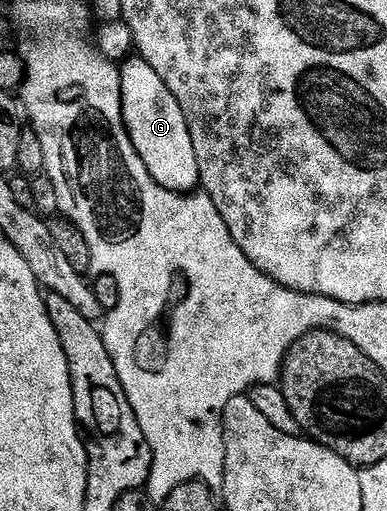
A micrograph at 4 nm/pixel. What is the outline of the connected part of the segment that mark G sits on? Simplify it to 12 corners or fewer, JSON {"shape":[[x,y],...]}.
{"shape":[[121,62],[122,118],[148,175],[192,193],[200,167],[164,79]]}

